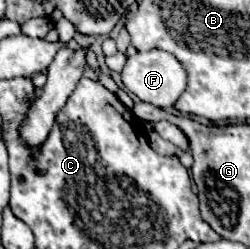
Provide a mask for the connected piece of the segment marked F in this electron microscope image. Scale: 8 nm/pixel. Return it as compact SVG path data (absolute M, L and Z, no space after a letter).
M151 49L147 53L135 53L133 57L127 59L127 65L121 73L125 87L135 93L141 101L147 101L155 107L161 109L169 109L175 105L175 101L179 99L179 95L185 91L187 87L187 71L185 67L179 63L179 59L167 51L161 49Z

